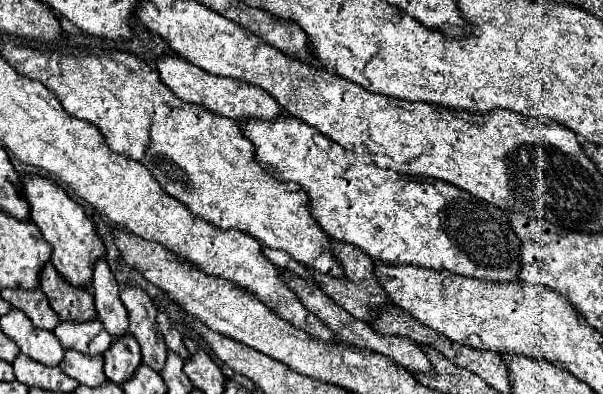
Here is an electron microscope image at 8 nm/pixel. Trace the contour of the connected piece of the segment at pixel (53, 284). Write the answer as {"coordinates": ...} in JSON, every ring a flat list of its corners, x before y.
{"coordinates":[[46,262,40,274,40,288,48,296,50,306,56,310,60,320,86,322,96,316,94,296,84,286,72,286,64,280,58,270]]}

